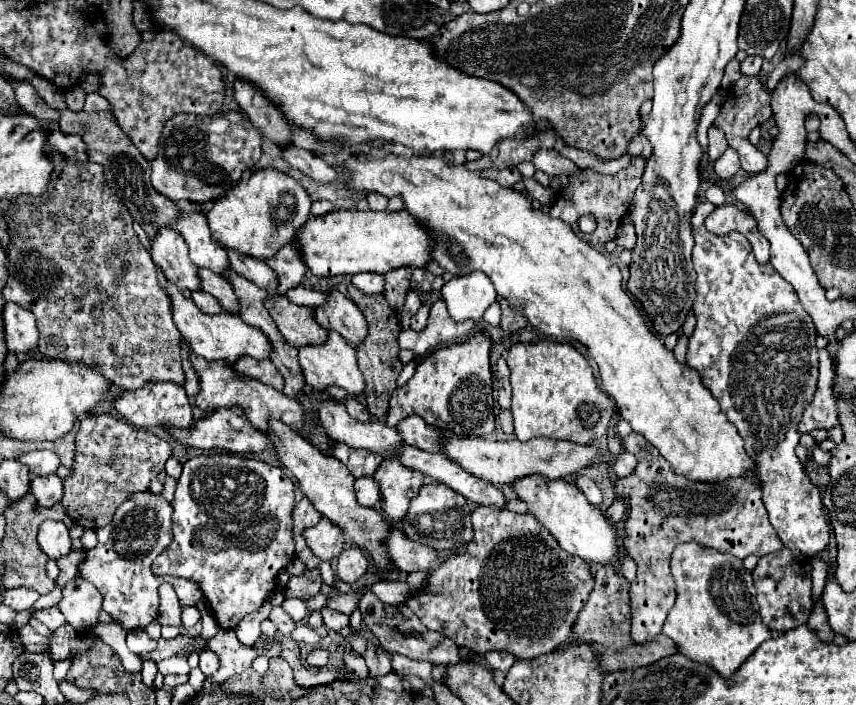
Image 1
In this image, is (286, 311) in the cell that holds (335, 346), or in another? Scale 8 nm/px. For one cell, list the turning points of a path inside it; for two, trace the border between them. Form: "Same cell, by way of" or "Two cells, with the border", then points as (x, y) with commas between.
Two cells, with the border (299, 349), (303, 348), (303, 346), (309, 347), (325, 344), (328, 338), (328, 333)

